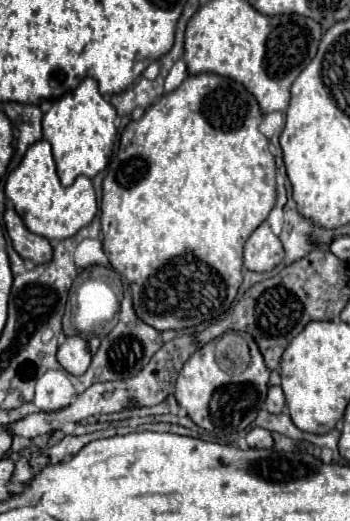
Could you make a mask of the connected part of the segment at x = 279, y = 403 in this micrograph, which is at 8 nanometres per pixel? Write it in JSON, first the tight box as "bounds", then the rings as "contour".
{"bounds":[265,387,285,413],"contour":[[[271,387],[271,389],[269,389],[265,407],[267,407],[267,411],[271,411],[271,413],[281,413],[281,411],[285,409],[285,395],[283,395],[283,389],[281,389],[281,387]]]}

